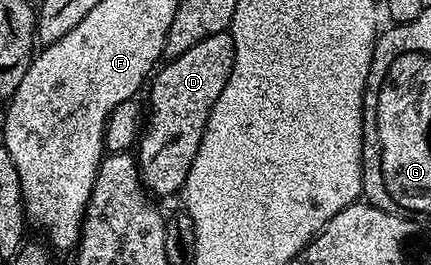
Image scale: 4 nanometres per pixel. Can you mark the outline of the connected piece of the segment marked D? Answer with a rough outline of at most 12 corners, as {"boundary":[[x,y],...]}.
{"boundary":[[230,31],[168,59],[137,145],[143,187],[182,189],[234,61]]}

